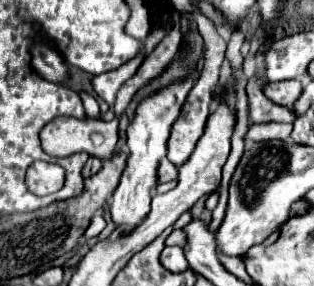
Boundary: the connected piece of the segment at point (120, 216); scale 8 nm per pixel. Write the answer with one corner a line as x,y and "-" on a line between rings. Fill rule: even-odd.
189,74
187,78
173,82
169,86
163,86
161,90
149,94
143,98
135,110
135,116
127,128
127,146
129,146
129,158
125,172
121,176
121,182
117,190
113,192
113,204
111,204
111,218
117,224
119,230
127,230
137,226
145,214
149,214
149,204
151,204
151,188
157,184
155,174
157,174
157,164
161,158
167,154
167,138
169,130
179,116
179,110
191,92
195,84
195,74

